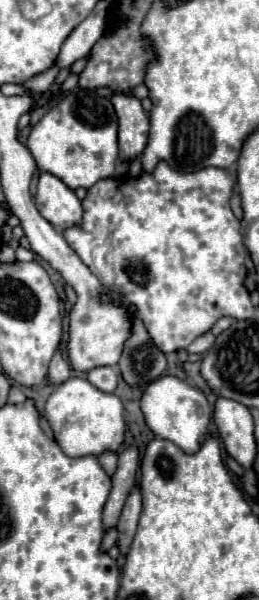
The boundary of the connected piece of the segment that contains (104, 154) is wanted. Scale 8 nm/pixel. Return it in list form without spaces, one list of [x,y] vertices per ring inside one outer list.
[[[73,90],[63,100],[59,100],[33,128],[27,138],[27,148],[31,150],[37,168],[41,172],[51,172],[61,178],[71,190],[83,186],[89,188],[97,180],[113,176],[113,168],[117,162],[117,116],[107,98],[89,94],[85,90]]]

